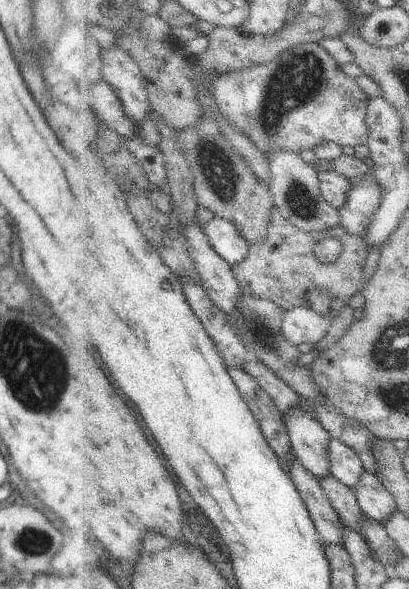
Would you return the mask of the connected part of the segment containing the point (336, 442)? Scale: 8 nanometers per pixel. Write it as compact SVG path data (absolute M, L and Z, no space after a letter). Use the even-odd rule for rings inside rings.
M333 438L330 452L333 474L350 488L357 489L367 470L360 453L340 438Z

